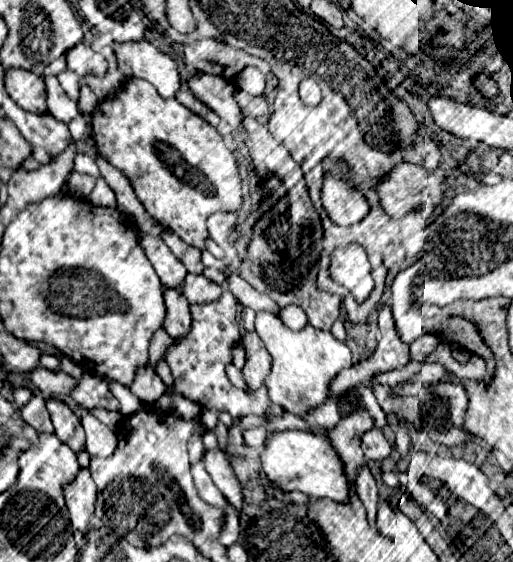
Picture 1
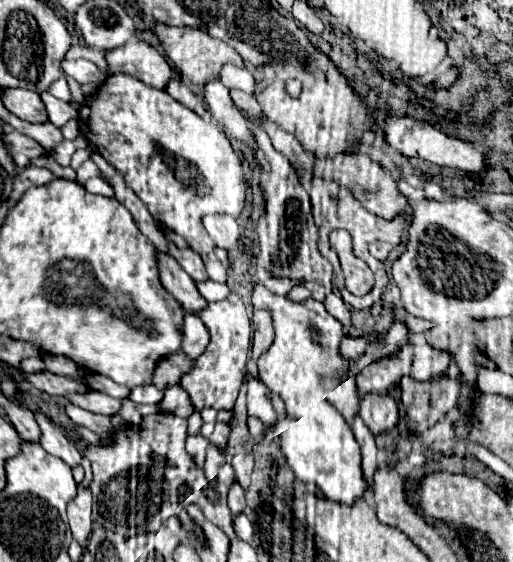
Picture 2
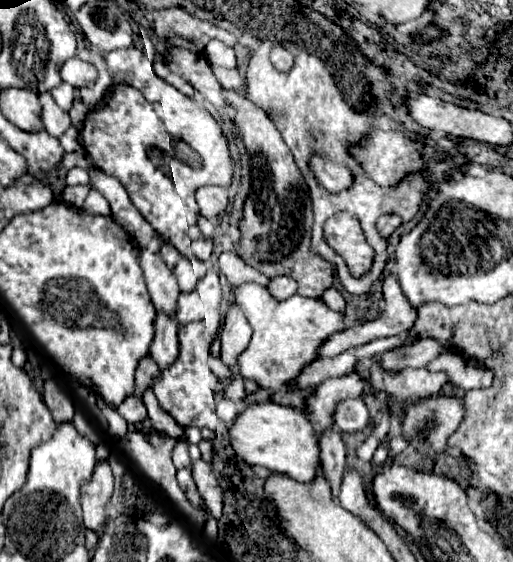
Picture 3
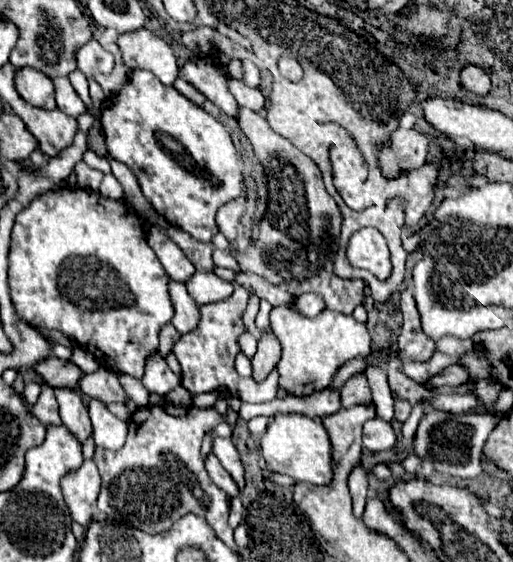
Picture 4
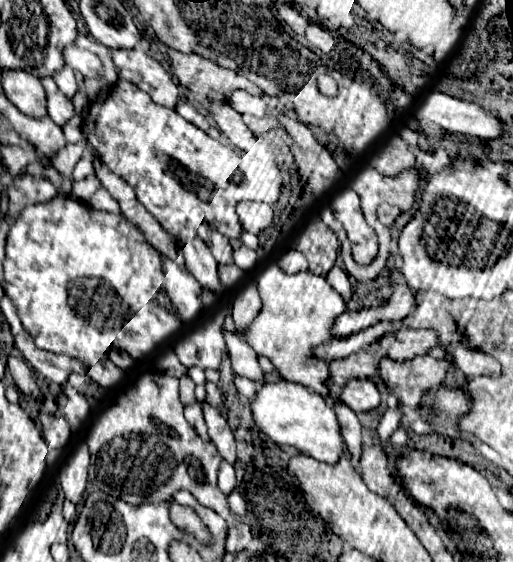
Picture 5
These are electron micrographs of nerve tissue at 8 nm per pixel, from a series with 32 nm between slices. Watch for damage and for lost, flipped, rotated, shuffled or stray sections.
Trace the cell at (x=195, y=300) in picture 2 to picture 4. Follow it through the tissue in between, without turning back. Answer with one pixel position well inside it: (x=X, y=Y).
(x=179, y=267)

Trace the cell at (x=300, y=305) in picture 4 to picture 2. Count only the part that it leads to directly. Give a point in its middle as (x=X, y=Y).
(x=297, y=296)

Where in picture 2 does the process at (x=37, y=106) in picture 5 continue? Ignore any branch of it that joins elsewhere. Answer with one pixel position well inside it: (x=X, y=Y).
(x=26, y=104)

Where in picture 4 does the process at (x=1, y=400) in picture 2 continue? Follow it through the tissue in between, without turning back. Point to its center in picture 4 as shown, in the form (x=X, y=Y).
(x=47, y=409)

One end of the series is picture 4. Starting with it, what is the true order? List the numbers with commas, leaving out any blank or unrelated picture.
4, 1, 3, 5, 2

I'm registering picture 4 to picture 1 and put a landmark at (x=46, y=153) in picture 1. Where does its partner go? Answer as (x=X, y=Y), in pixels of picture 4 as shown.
(x=55, y=147)

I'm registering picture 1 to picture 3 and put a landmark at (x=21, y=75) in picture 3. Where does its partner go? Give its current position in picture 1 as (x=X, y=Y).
(x=27, y=59)

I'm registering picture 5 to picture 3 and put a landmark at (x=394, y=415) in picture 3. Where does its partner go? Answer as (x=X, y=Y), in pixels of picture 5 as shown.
(x=407, y=397)

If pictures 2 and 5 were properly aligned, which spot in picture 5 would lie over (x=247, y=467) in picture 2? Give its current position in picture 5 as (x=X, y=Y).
(x=229, y=445)

